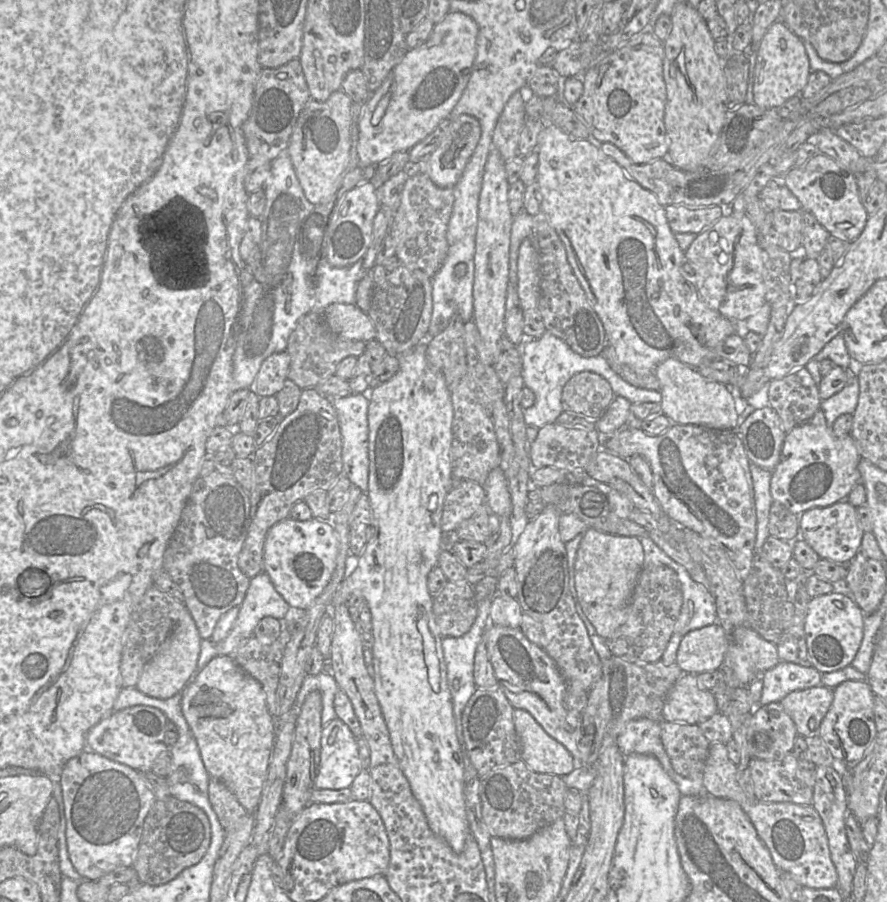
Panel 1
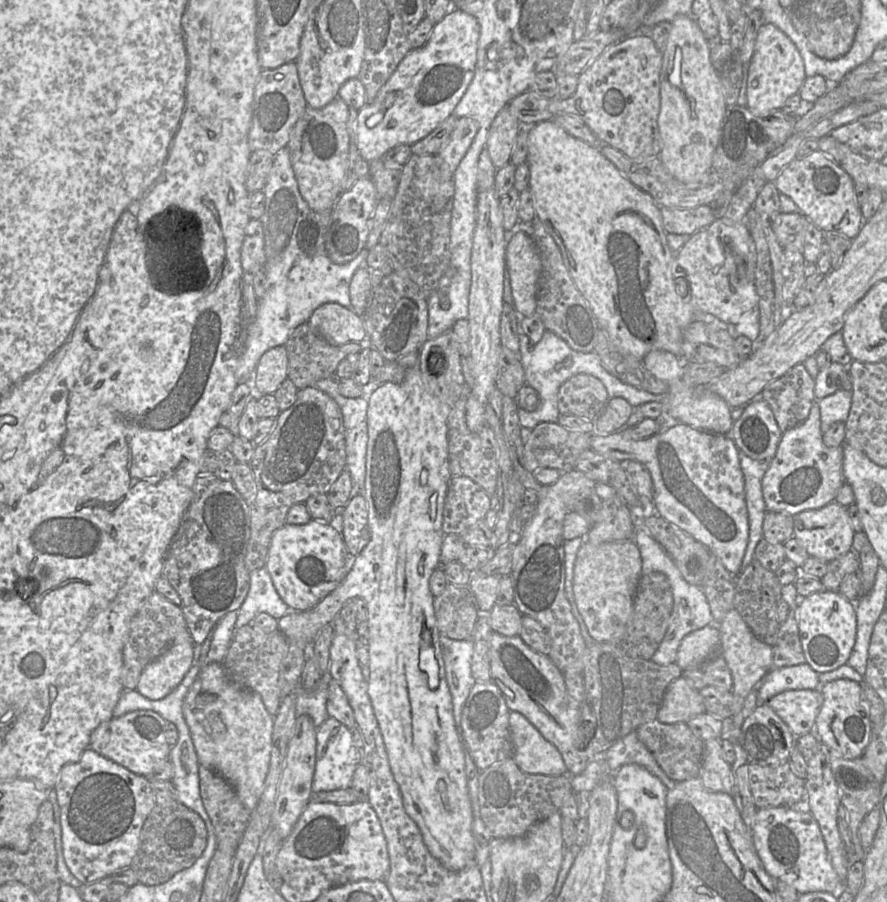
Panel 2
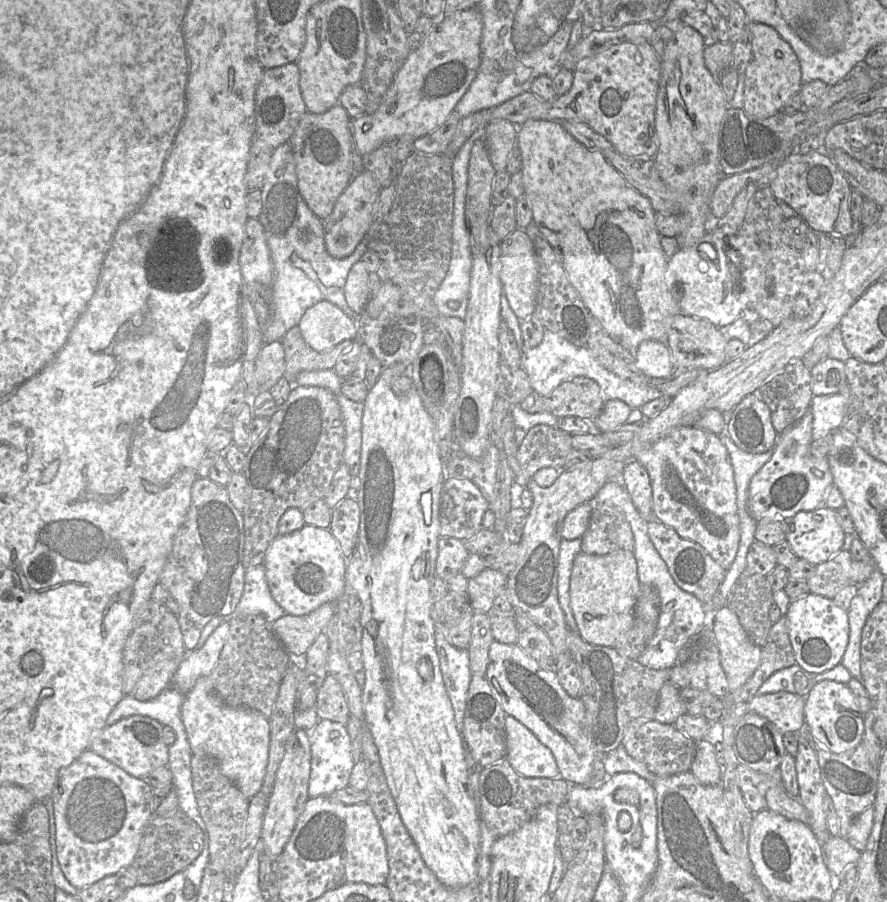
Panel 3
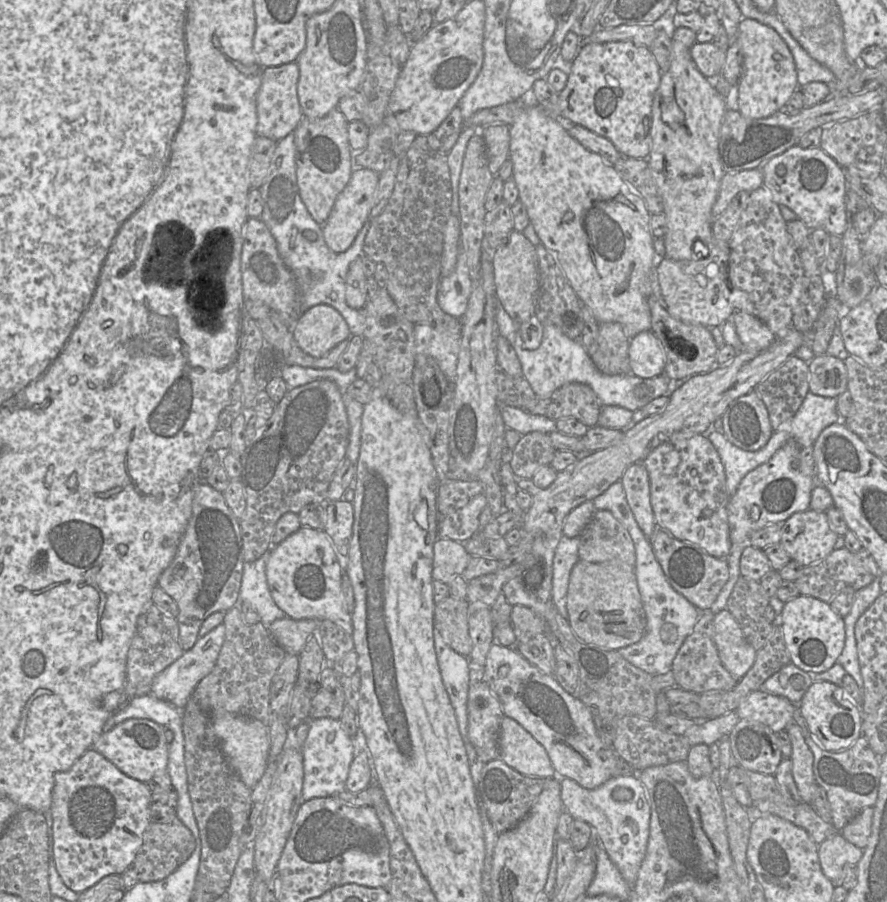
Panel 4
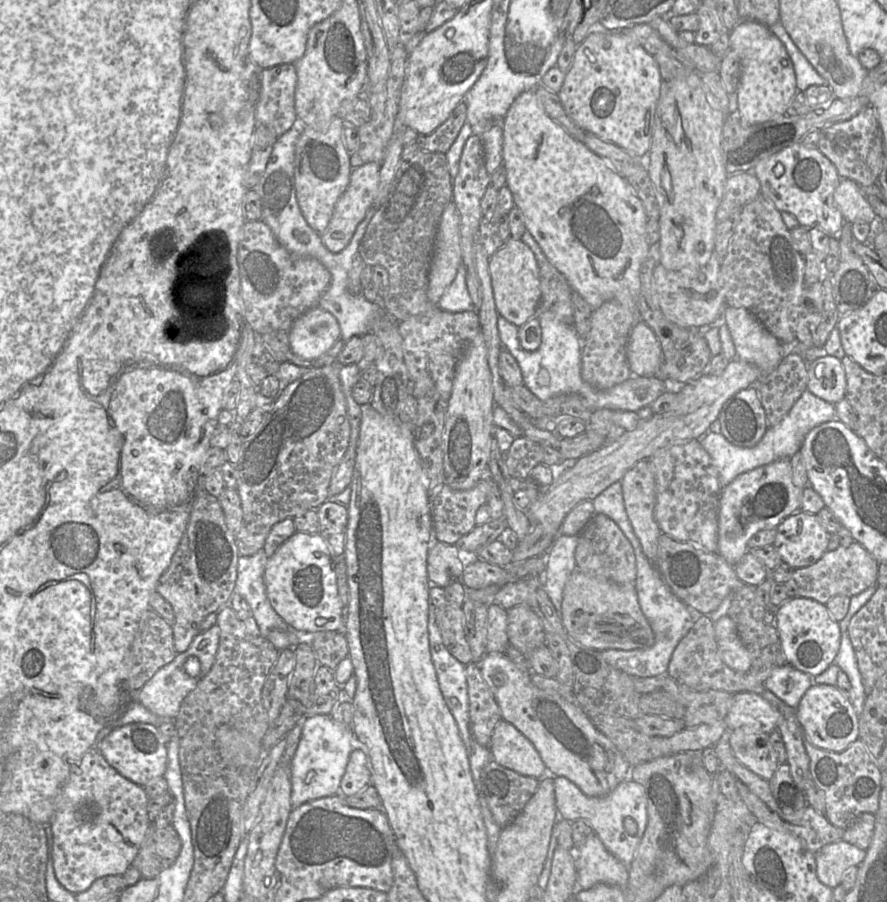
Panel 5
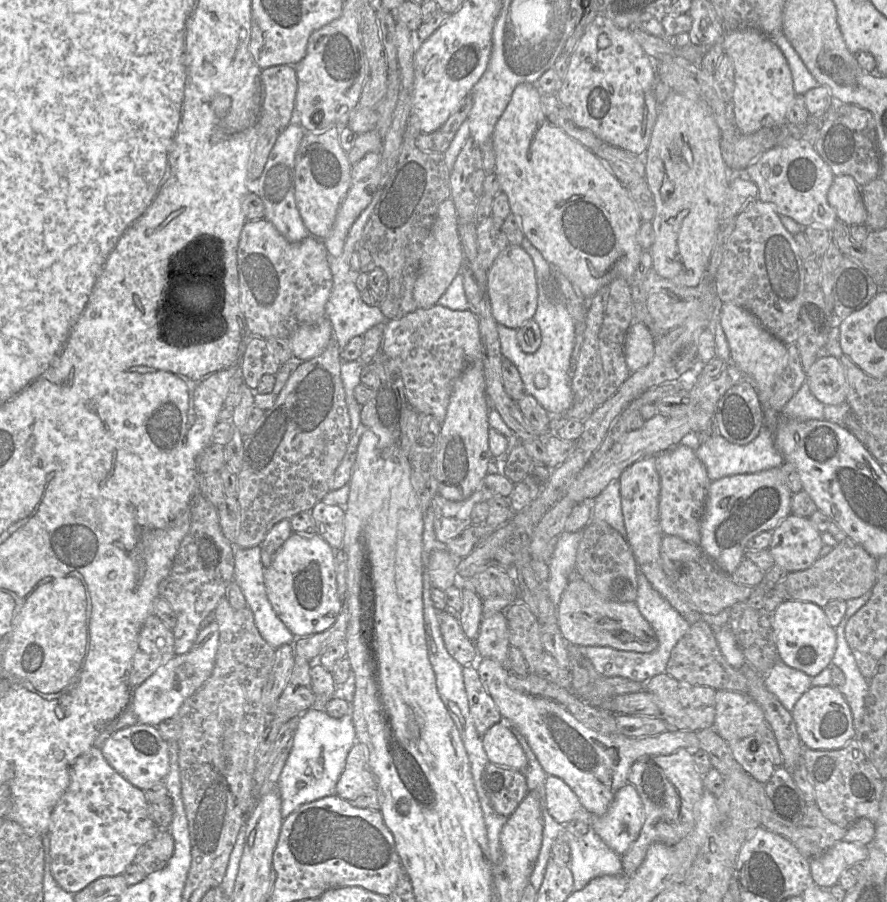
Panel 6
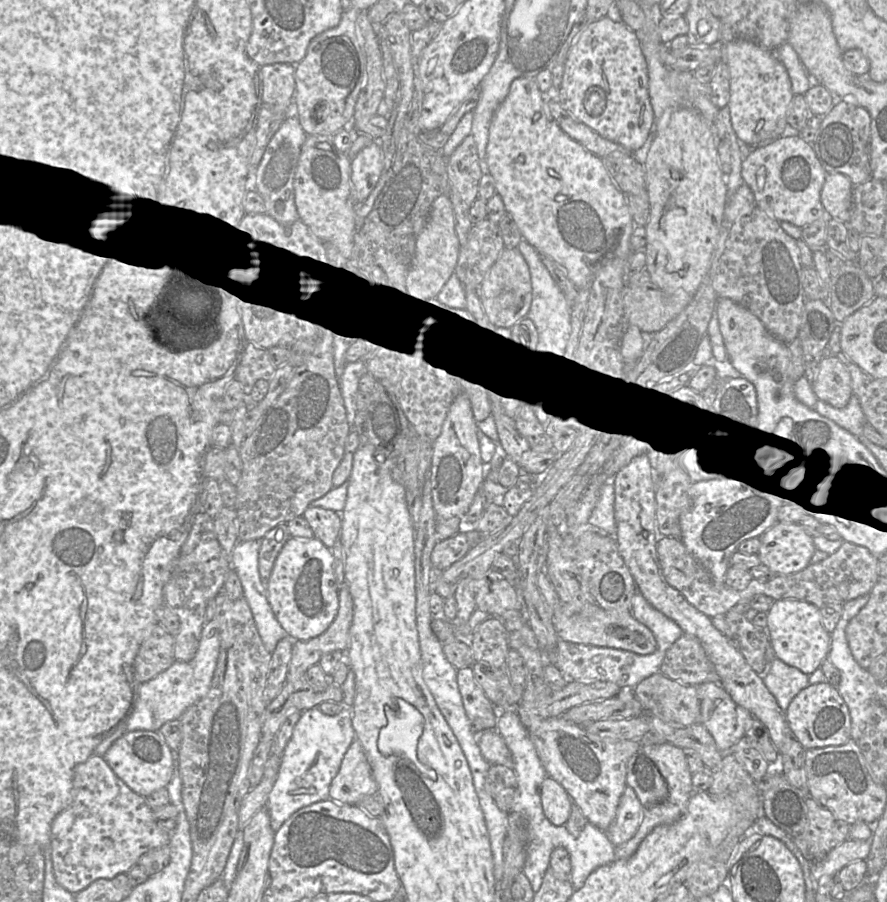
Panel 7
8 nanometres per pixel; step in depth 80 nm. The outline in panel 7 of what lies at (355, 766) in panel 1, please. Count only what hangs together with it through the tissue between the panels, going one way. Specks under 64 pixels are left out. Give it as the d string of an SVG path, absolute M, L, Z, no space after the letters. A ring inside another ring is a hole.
M343 707L337 715L333 716L324 714L319 708L302 711L300 719L294 727L292 737L281 755L279 771L265 806L274 832L278 831L283 823L301 808L330 799L331 782L339 771L345 753L356 738L352 716L352 709L347 707Z

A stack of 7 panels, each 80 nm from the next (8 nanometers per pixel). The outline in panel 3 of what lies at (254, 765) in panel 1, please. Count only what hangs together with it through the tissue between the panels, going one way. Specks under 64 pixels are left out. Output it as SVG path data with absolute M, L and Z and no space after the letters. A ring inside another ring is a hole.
M209 676L200 677L185 695L181 706L192 754L205 754L216 761L221 773L251 799L263 786L270 746L270 722L260 712L225 705L215 695Z

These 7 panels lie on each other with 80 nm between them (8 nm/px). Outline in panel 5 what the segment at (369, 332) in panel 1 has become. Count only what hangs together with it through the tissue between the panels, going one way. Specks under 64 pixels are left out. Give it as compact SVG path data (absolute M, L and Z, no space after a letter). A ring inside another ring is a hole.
M315 306L295 320L288 331L290 349L306 360L316 360L340 340L340 326L330 312Z

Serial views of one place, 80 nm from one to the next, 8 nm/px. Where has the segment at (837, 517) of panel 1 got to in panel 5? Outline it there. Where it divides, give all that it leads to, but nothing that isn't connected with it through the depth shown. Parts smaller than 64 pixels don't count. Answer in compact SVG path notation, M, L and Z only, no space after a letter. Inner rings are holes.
M798 511L785 518L776 528L773 546L777 549L783 563L794 569L815 564L826 552L830 541L830 533L821 525L817 515Z

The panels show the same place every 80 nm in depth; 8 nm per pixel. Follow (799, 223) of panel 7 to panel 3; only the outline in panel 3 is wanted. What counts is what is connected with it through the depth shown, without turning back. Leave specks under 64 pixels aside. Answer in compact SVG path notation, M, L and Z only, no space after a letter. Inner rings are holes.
M815 150L807 154L794 151L781 160L776 177L769 184L775 197L790 205L816 233L835 234L853 238L849 199L852 188L828 153Z

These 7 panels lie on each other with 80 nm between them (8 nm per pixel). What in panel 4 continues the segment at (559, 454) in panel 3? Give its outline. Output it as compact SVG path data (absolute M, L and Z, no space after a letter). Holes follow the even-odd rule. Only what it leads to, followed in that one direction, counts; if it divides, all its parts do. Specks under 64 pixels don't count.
M534 431L523 435L512 450L506 451L506 461L516 478L531 479L541 466L551 463L556 451L549 434Z

